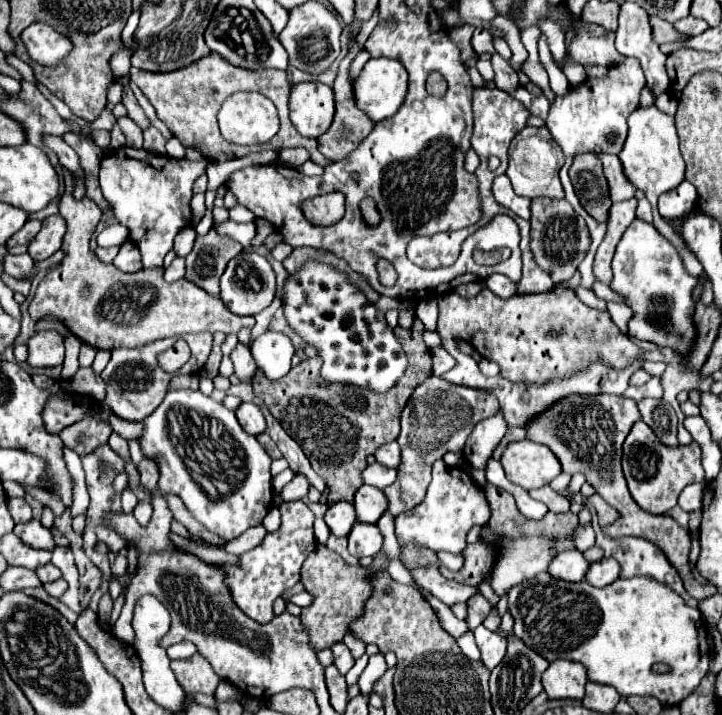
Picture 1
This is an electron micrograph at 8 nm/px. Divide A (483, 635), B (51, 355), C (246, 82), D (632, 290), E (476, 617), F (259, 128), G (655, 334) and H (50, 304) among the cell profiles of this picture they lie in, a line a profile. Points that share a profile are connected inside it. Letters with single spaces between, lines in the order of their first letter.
A
B
C
D G
E
F
H

